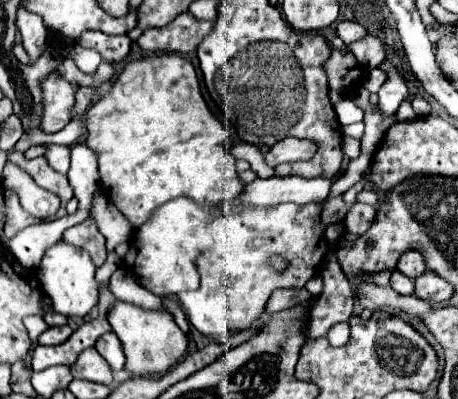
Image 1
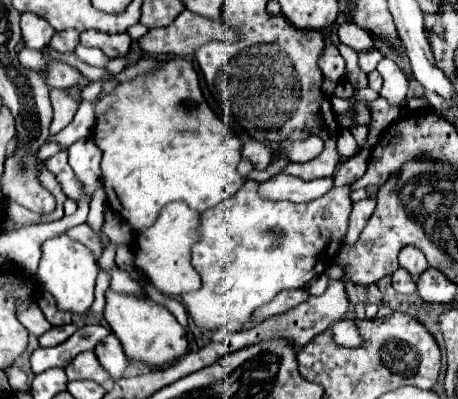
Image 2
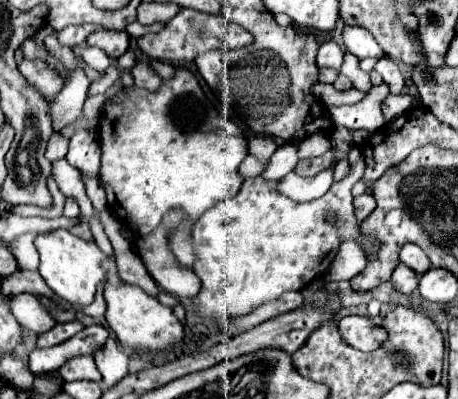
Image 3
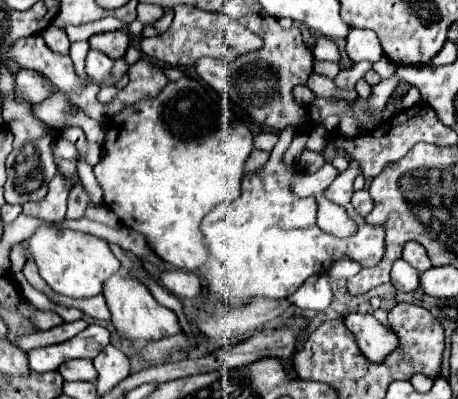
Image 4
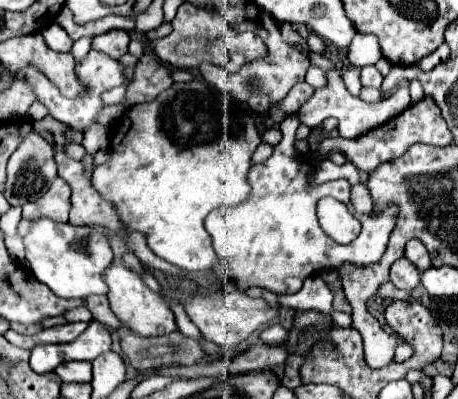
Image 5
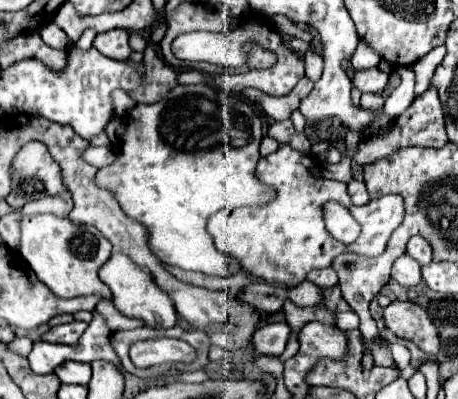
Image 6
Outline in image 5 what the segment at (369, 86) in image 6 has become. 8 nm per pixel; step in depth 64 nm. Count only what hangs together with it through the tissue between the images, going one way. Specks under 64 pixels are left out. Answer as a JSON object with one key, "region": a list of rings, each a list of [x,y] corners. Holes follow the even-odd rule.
{"region":[[[364,66],[362,68],[362,86],[372,86],[372,88],[380,88],[384,76],[380,72],[376,72],[374,66]]]}

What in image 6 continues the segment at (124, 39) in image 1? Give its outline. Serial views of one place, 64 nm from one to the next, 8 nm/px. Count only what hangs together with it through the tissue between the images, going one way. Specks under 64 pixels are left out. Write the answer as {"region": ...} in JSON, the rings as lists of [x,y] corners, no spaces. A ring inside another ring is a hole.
{"region":[[[108,30],[94,38],[94,48],[114,60],[126,60],[132,52],[128,46],[128,36],[130,34],[126,30]]]}

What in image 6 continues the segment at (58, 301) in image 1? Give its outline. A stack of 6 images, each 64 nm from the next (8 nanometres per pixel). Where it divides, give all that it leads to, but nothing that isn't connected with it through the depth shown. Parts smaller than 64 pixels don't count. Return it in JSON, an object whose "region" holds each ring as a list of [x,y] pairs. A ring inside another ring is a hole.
{"region":[[[52,214],[40,216],[22,216],[22,246],[20,254],[38,276],[56,296],[76,298],[86,294],[100,294],[112,301],[108,286],[98,278],[100,266],[110,258],[112,244],[92,226],[72,224],[68,218],[58,218]]]}

